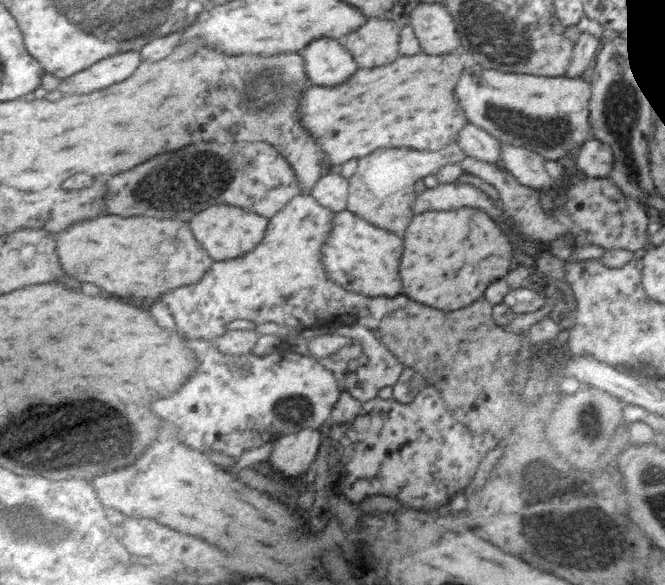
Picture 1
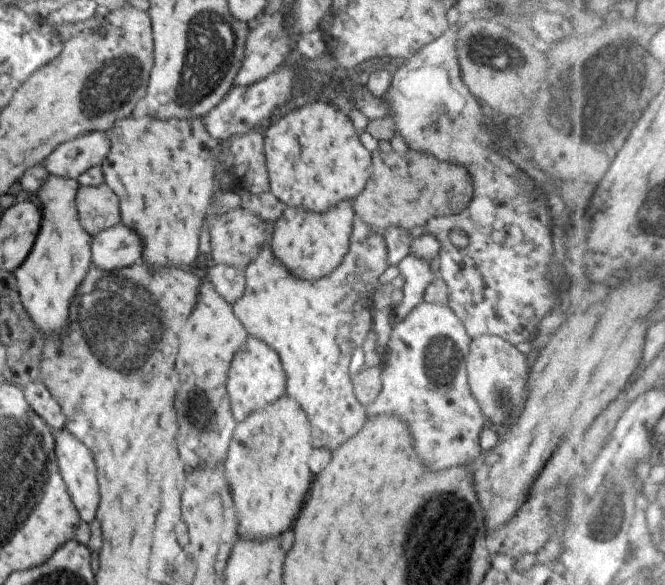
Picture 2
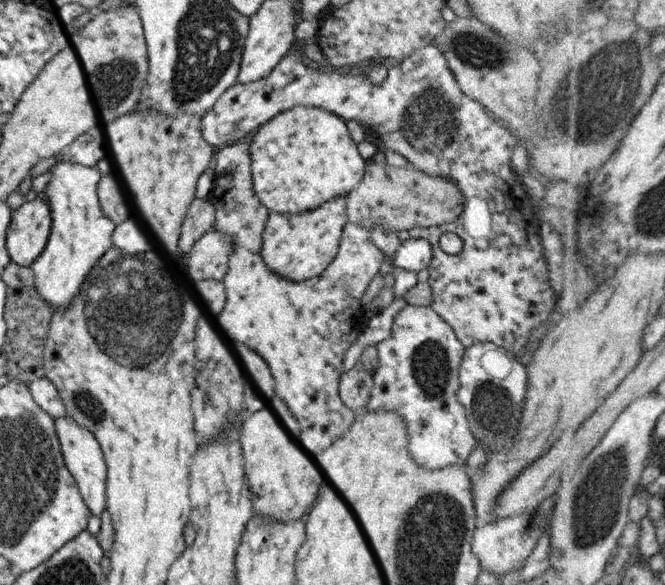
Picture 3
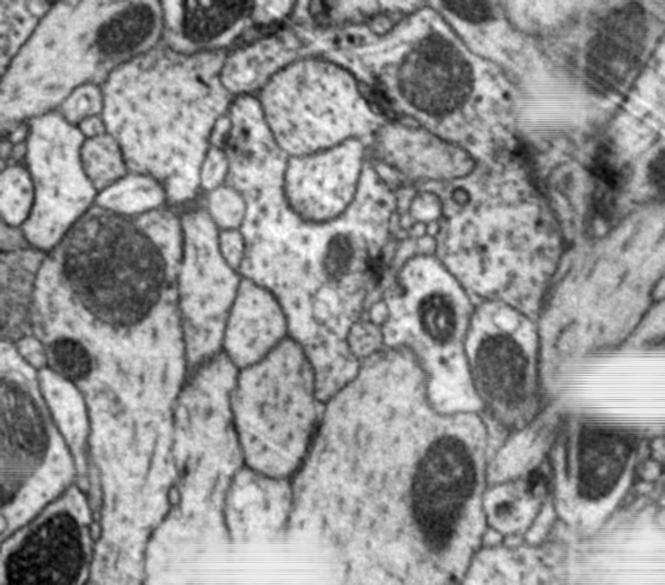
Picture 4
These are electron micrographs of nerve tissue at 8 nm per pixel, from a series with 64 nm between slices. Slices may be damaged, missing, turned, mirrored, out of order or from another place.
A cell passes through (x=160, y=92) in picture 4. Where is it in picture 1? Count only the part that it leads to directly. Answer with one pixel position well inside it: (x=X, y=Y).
(x=410, y=103)

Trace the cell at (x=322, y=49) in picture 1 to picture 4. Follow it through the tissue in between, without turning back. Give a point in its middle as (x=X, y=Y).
(x=134, y=194)

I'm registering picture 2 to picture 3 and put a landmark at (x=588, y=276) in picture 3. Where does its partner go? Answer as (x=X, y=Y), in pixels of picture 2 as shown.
(x=596, y=272)

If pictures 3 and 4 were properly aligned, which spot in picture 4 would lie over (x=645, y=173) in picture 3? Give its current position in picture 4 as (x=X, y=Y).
(x=652, y=132)

